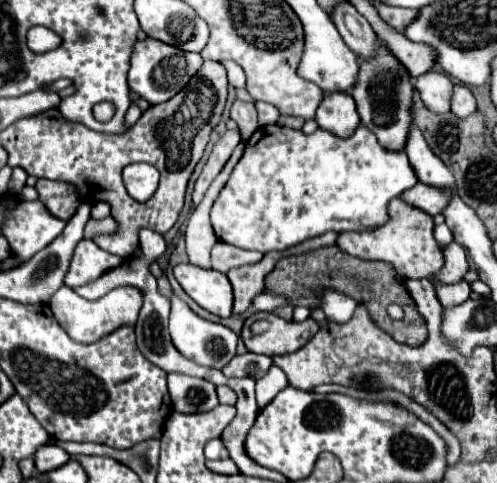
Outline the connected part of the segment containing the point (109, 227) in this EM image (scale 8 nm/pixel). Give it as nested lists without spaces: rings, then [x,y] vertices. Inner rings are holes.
[[[106,216],[102,220],[88,218],[84,226],[84,236],[86,239],[93,239],[95,236],[113,234],[118,230],[118,222],[112,216]]]

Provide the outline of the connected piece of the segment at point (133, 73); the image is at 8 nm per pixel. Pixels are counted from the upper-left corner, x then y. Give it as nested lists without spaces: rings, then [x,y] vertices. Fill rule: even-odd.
[[[154,38],[138,40],[134,44],[134,54],[130,58],[128,86],[130,86],[130,90],[140,94],[150,104],[160,104],[160,102],[170,100],[172,96],[176,96],[190,82],[190,78],[198,74],[202,64],[204,64],[204,60],[196,52],[184,52],[180,48],[174,48],[170,44],[154,40]],[[174,60],[176,60],[176,68],[174,68]]]

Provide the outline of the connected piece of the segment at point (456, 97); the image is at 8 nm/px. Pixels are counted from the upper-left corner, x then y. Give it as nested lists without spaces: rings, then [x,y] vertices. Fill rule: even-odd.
[[[456,86],[452,94],[452,114],[458,118],[468,118],[476,110],[476,100],[466,86]]]

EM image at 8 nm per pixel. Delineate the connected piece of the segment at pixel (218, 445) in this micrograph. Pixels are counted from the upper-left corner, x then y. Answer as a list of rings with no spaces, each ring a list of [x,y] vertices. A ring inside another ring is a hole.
[[[216,438],[216,440],[210,440],[208,444],[206,444],[206,458],[210,460],[210,458],[226,458],[228,456],[228,452],[226,452],[226,448],[224,448],[224,444],[222,444],[222,440],[220,438]]]

